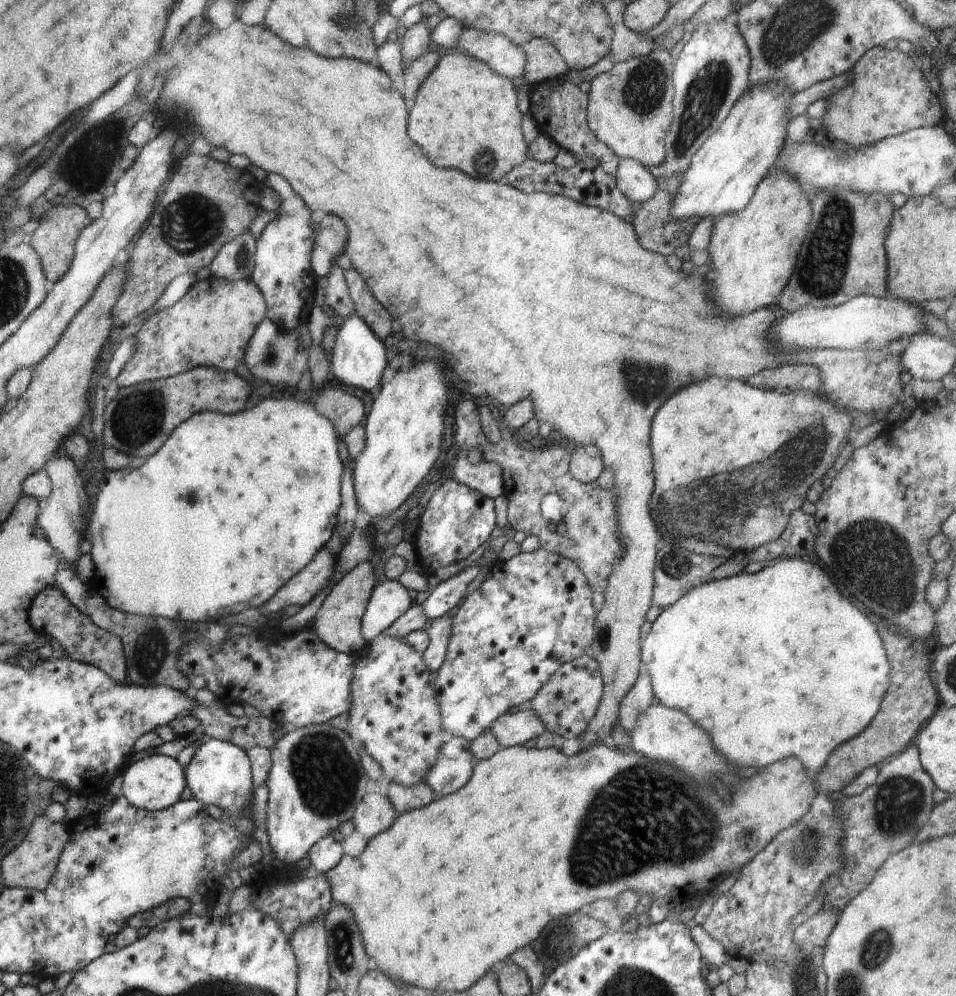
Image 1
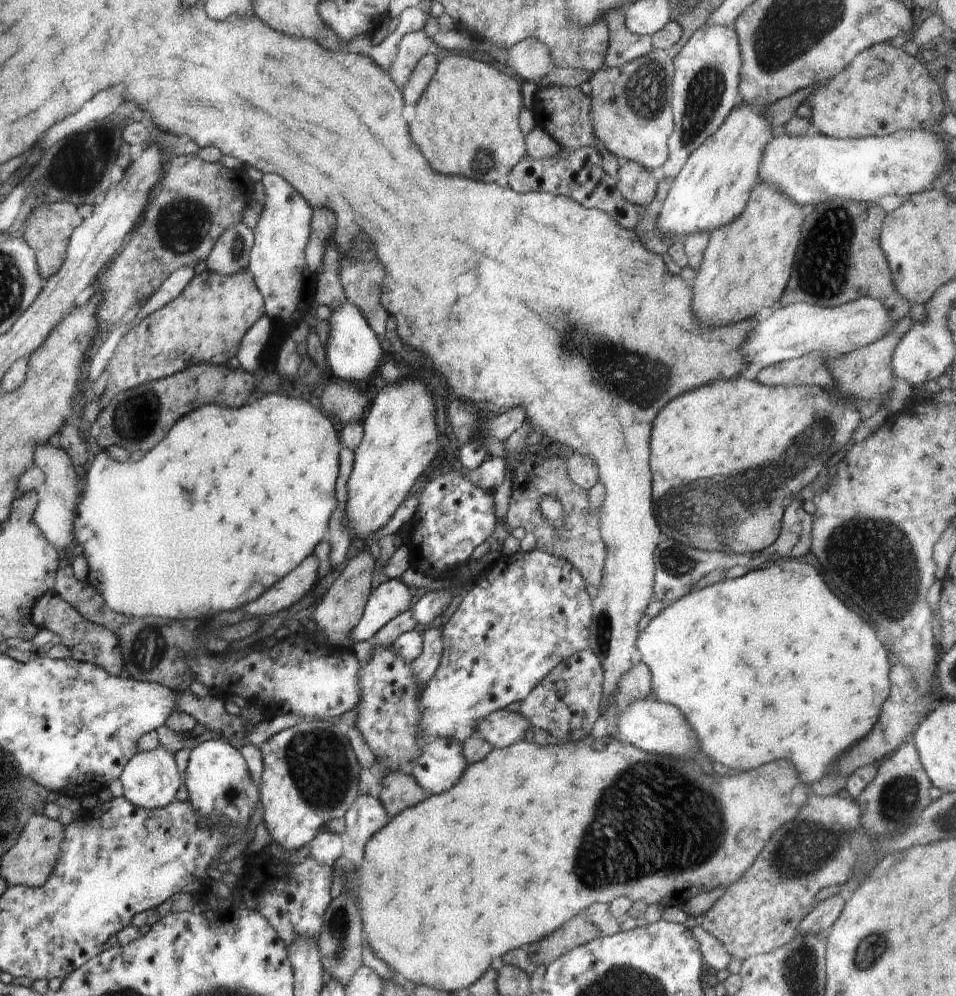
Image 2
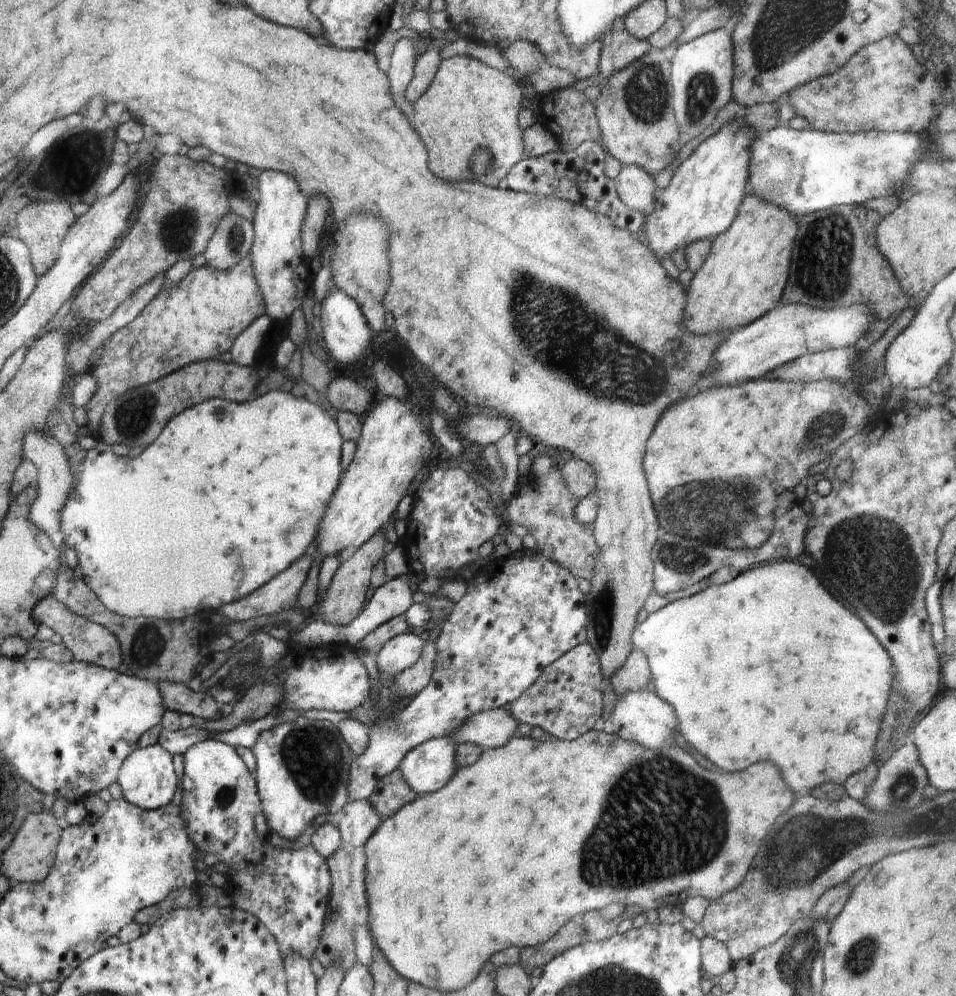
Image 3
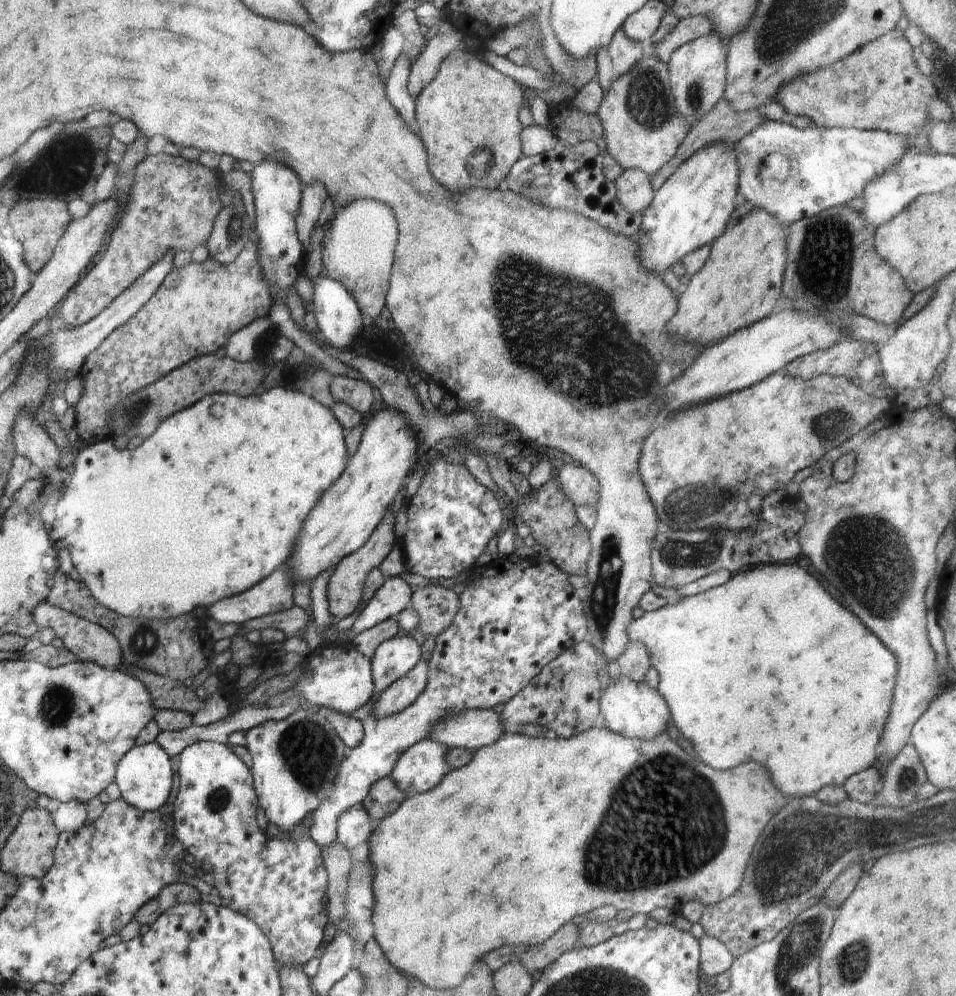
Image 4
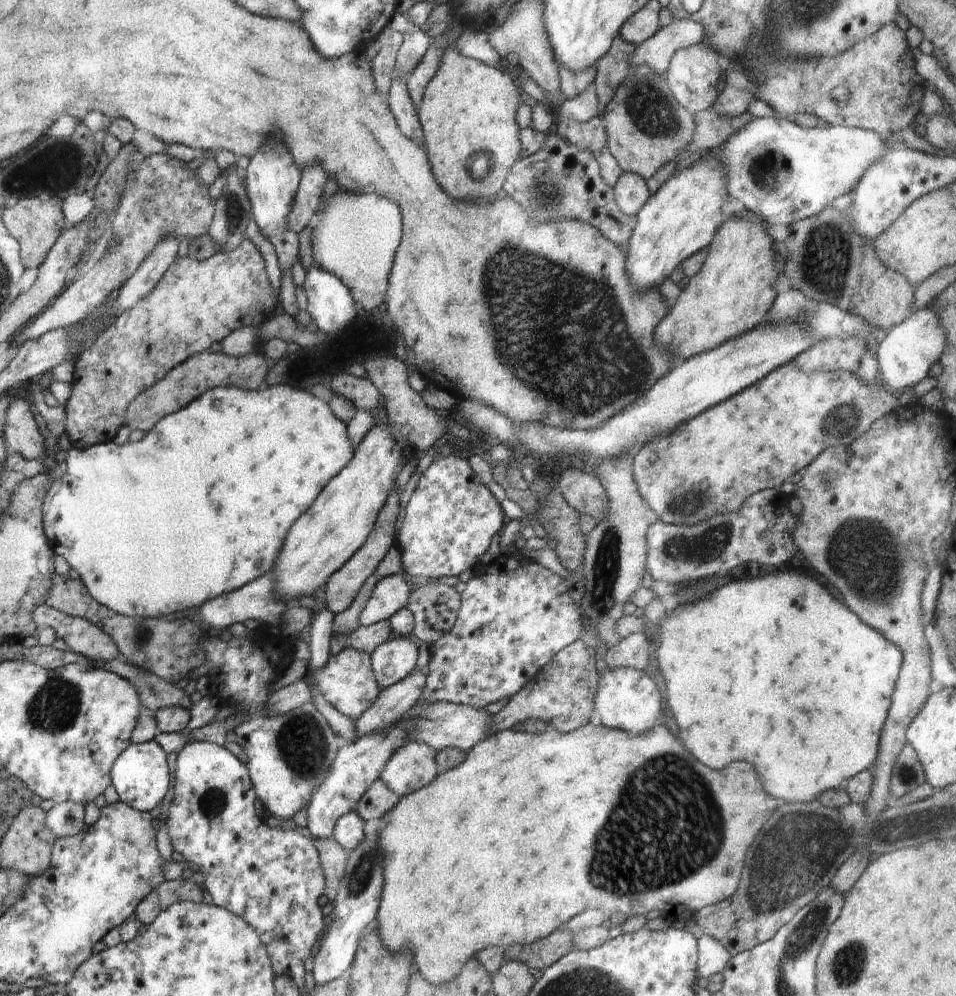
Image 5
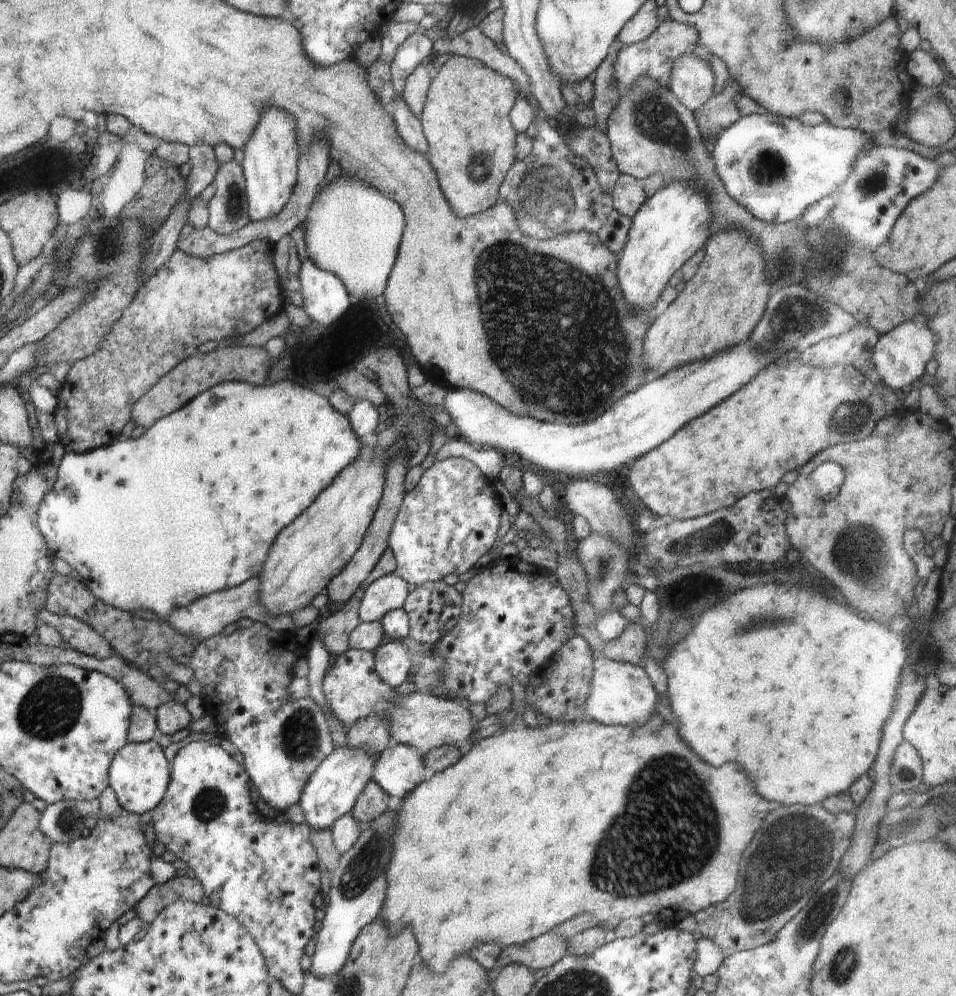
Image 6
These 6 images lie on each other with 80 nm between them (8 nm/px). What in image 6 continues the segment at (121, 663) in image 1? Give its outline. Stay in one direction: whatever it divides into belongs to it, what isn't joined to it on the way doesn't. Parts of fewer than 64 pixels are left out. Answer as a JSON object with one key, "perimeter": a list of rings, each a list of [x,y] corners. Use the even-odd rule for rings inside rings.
{"perimeter":[[[43,610],[39,613],[41,624],[47,624],[58,629],[61,640],[68,642],[71,648],[80,651],[82,654],[107,659],[112,656],[113,646],[88,623],[80,619],[54,614],[52,611]]]}

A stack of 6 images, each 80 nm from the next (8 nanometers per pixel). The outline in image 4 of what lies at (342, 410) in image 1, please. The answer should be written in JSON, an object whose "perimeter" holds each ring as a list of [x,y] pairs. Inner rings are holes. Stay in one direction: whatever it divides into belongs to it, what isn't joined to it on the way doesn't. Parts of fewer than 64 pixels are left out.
{"perimeter":[[[338,375],[333,377],[329,389],[336,403],[350,405],[360,414],[364,414],[364,412],[368,412],[372,408],[374,402],[373,387],[365,379],[360,380]]]}

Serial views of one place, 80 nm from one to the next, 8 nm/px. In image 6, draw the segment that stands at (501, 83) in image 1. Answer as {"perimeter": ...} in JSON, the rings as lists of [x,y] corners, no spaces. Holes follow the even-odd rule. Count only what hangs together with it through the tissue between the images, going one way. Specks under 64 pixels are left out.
{"perimeter":[[[450,54],[447,61],[434,72],[419,118],[422,120],[423,132],[428,136],[428,146],[430,146],[428,156],[438,172],[440,188],[458,216],[470,216],[488,210],[496,202],[498,188],[517,158],[517,132],[512,128],[508,116],[518,94],[512,79],[491,70],[472,57]],[[468,178],[472,178],[474,184],[468,184]],[[470,194],[478,200],[470,200]]]}

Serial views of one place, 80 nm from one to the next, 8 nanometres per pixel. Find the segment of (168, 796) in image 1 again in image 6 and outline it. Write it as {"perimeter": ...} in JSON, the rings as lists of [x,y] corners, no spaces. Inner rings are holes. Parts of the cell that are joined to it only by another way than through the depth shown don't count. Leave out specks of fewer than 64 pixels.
{"perimeter":[[[156,741],[129,742],[115,754],[110,766],[110,786],[114,789],[122,809],[134,814],[144,814],[164,798],[166,786],[171,784],[170,764],[164,758],[162,748]]]}

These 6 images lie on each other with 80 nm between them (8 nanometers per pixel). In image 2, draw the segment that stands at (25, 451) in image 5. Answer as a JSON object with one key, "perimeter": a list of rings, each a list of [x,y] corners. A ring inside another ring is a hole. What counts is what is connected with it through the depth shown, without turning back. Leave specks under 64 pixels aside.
{"perimeter":[[[46,444],[35,450],[35,465],[46,475],[44,490],[40,493],[35,510],[35,523],[44,530],[44,536],[56,548],[68,548],[74,542],[74,514],[76,514],[76,500],[78,500],[78,476],[68,453],[63,448],[54,448]]]}

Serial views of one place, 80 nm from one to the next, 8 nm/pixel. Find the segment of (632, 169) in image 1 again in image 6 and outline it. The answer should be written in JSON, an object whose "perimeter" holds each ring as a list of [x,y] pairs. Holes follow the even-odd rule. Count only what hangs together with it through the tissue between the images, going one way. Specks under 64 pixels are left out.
{"perimeter":[[[621,174],[611,192],[613,207],[621,214],[631,219],[647,199],[639,179],[627,174]]]}

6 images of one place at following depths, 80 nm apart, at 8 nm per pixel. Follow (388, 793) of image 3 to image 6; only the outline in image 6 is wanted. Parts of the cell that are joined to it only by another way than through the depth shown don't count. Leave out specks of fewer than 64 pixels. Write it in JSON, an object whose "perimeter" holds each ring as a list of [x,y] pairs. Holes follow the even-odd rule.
{"perimeter":[[[370,780],[357,798],[350,814],[360,822],[372,822],[394,804],[387,792],[384,792],[376,781]]]}

